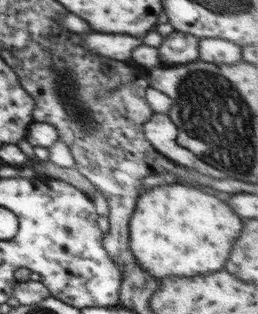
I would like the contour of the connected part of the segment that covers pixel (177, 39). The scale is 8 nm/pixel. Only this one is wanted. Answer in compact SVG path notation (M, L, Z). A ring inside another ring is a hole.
M172 32L158 48L160 58L166 65L178 66L198 60L198 38L182 32Z

